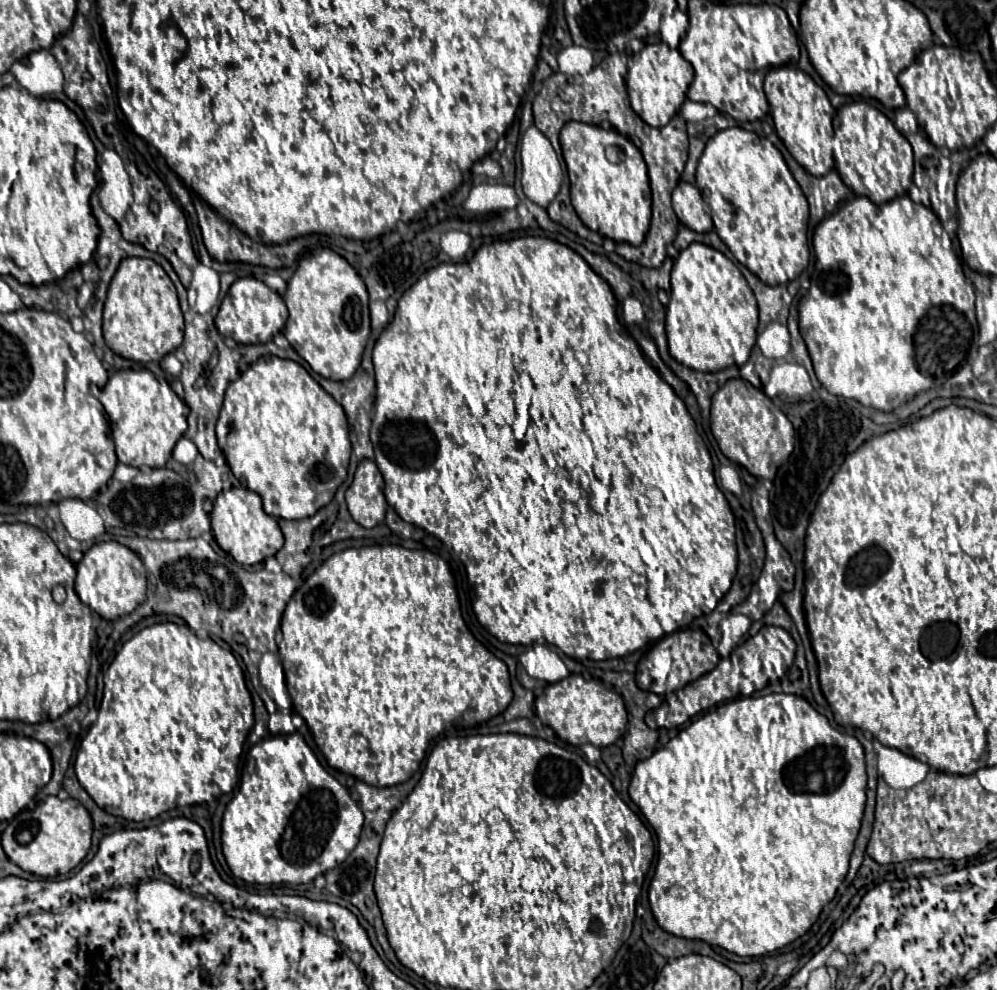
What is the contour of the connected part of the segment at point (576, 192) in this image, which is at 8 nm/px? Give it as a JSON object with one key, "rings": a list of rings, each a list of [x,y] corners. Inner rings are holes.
{"rings":[[[568,122],[560,132],[562,156],[568,166],[570,176],[570,198],[580,220],[594,232],[612,238],[614,242],[642,244],[650,226],[650,182],[648,182],[648,166],[640,154],[640,150],[632,144],[630,138],[616,130],[604,130],[600,126],[584,124],[584,122]]]}

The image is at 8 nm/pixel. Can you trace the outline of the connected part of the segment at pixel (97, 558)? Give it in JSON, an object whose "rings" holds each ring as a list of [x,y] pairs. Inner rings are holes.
{"rings":[[[110,540],[94,544],[84,554],[76,570],[76,594],[84,604],[88,604],[96,614],[100,614],[106,620],[116,620],[124,614],[130,614],[140,602],[146,600],[146,568],[130,548],[118,542]]]}

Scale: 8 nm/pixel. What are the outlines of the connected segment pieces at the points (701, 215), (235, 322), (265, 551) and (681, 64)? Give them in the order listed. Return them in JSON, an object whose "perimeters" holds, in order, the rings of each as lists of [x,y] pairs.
{"perimeters":[[[[680,182],[676,186],[676,190],[672,192],[672,208],[678,220],[694,232],[710,232],[714,228],[702,194],[694,184]]],[[[240,278],[230,286],[226,298],[220,304],[216,314],[216,328],[222,336],[232,338],[238,344],[262,344],[270,342],[284,328],[286,320],[286,304],[274,290],[256,278]]],[[[240,486],[220,492],[214,502],[214,510],[210,512],[210,520],[212,534],[220,548],[244,566],[264,562],[268,556],[274,556],[284,546],[284,534],[278,522],[262,510],[262,498],[248,488]]],[[[664,42],[648,44],[638,54],[632,56],[632,64],[626,76],[630,106],[646,124],[664,126],[686,100],[686,92],[692,84],[692,78],[694,68],[678,50],[672,50]]]]}

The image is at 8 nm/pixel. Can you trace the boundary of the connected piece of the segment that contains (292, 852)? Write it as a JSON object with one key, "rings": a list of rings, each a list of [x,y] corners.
{"rings":[[[300,734],[266,736],[252,748],[250,754],[252,754],[254,764],[256,764],[254,772],[242,774],[240,790],[232,798],[232,802],[226,806],[226,812],[224,812],[224,818],[222,818],[222,852],[224,852],[224,858],[226,858],[232,874],[236,878],[242,878],[244,882],[250,882],[250,884],[280,884],[280,882],[284,882],[284,884],[308,884],[316,876],[322,876],[322,874],[334,870],[336,866],[340,866],[348,858],[348,854],[354,850],[354,846],[358,844],[358,836],[360,836],[360,830],[362,830],[362,824],[364,824],[364,814],[362,814],[358,802],[352,800],[350,792],[320,766],[314,752],[310,750],[310,746],[304,742],[304,738]]]}

